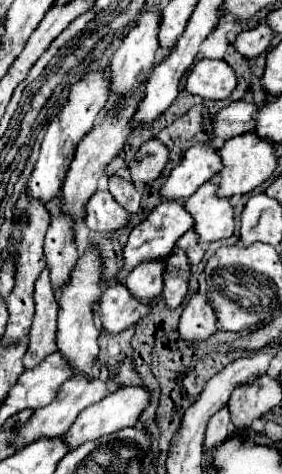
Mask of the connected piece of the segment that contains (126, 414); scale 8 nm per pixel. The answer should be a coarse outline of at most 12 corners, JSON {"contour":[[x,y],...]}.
{"contour":[[119,388],[87,406],[61,440],[73,450],[135,426],[149,392]]}

